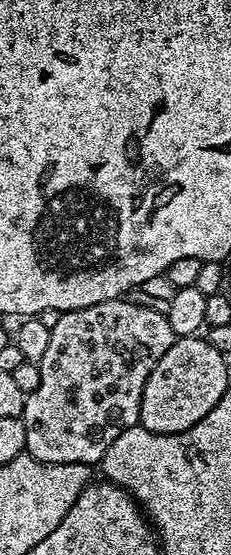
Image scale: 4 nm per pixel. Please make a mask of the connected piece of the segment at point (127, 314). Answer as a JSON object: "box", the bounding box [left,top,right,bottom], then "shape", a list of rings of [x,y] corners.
{"box":[22,299,176,466],"shape":[[[128,299],[102,301],[93,307],[71,309],[54,318],[49,348],[37,362],[41,383],[37,391],[27,394],[22,419],[25,423],[26,452],[43,463],[85,463],[98,466],[113,439],[129,427],[140,424],[142,392],[150,372],[176,340],[166,313],[141,306]]]}

